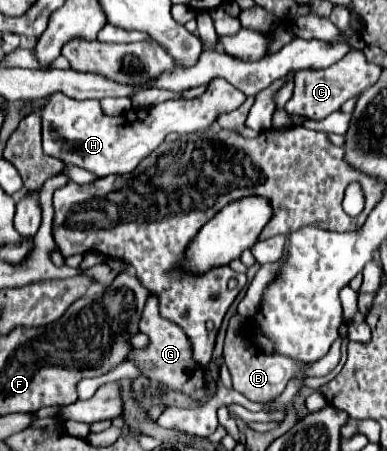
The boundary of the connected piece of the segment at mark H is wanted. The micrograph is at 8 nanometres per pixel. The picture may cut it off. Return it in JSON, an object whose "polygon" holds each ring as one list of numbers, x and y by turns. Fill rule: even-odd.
{"polygon":[[214,78,208,82,206,92,198,98,166,100,158,106,130,110,112,118,102,112,98,100,74,100,62,92,54,92,46,98,46,104,38,112,42,120,42,150,44,154,54,156,64,164,84,168,98,178,126,174,134,170,148,154,152,154,164,142,168,132,190,134,206,130,218,120,220,114,236,110,244,98,246,96,238,92,238,88,222,78]]}

